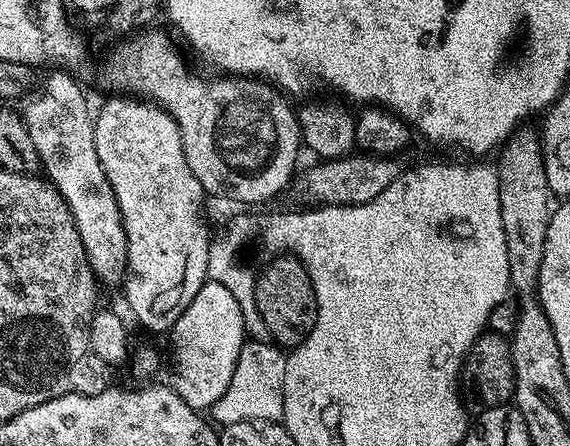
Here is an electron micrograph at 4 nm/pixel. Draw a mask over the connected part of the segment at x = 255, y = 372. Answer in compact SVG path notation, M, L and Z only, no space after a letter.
M244 340L225 395L211 408L212 418L222 426L237 422L282 420L284 413L284 350L268 340Z

